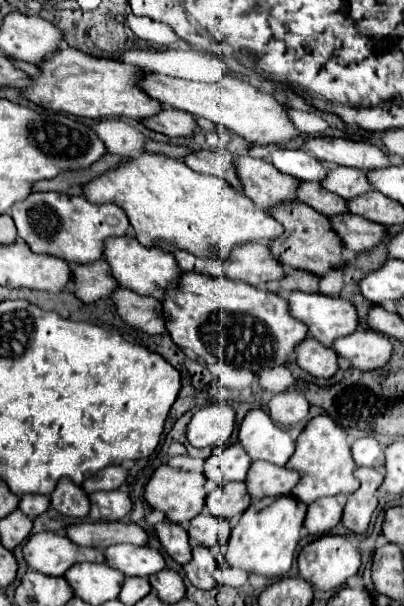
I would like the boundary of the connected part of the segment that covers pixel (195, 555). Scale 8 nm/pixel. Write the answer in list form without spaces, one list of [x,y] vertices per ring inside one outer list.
[[[196,546],[192,550],[192,560],[184,564],[184,570],[190,582],[202,590],[212,590],[216,586],[216,580],[212,578],[212,572],[216,568],[218,568],[218,562],[214,554],[210,552],[210,548],[204,548],[204,546]]]

